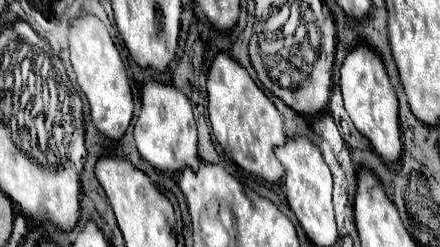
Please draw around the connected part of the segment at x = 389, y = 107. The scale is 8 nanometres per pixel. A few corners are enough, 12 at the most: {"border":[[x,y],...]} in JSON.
{"border":[[378,54],[340,70],[344,108],[388,166],[402,154],[398,100]]}

